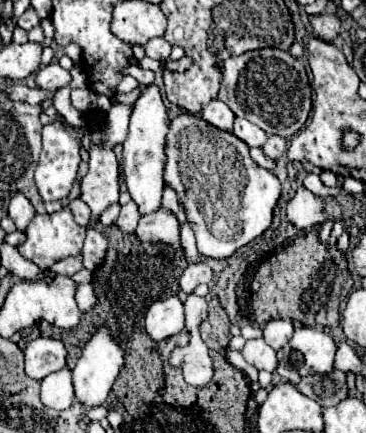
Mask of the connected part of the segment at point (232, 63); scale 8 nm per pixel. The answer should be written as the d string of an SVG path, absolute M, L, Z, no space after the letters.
M263 47L259 53L247 51L243 55L229 57L219 63L219 69L221 89L217 99L227 103L237 117L249 119L267 135L281 135L285 139L295 135L305 125L311 111L311 87L303 61L291 57L287 51Z

